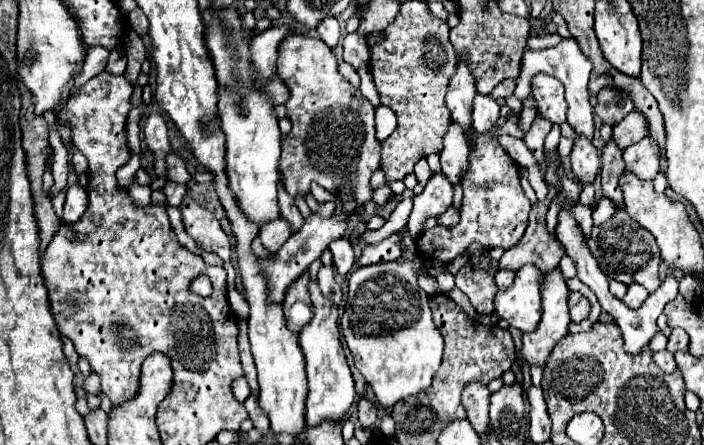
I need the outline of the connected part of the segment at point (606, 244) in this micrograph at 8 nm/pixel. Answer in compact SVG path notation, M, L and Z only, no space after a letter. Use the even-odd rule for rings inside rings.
M623 207L607 223L603 223L601 227L593 227L593 233L589 239L589 249L609 279L621 281L625 285L639 283L649 293L653 293L659 287L659 283L661 283L661 279L659 279L661 257L659 257L659 247L655 243L655 237L647 229L643 229L639 223L635 223L625 213Z

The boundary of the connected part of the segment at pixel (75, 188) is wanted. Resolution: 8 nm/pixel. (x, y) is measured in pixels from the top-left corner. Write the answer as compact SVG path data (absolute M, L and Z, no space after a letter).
M73 183L67 189L67 201L63 207L63 221L75 223L77 219L81 219L85 209L87 209L87 191L81 183Z

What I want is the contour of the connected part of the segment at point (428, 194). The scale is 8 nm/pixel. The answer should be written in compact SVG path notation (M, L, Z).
M439 171L429 179L423 193L419 193L413 199L413 211L411 211L409 223L407 223L413 239L417 239L421 235L423 221L427 217L437 217L439 213L443 213L451 205L451 201L453 201L453 185Z

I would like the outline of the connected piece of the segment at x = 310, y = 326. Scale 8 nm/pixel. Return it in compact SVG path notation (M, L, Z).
M309 283L309 293L313 301L313 319L301 329L299 345L305 355L307 365L307 381L309 381L309 399L307 399L307 425L317 427L323 421L343 421L355 401L355 383L351 377L351 369L345 359L345 351L339 341L337 329L337 305L327 301L317 283Z

